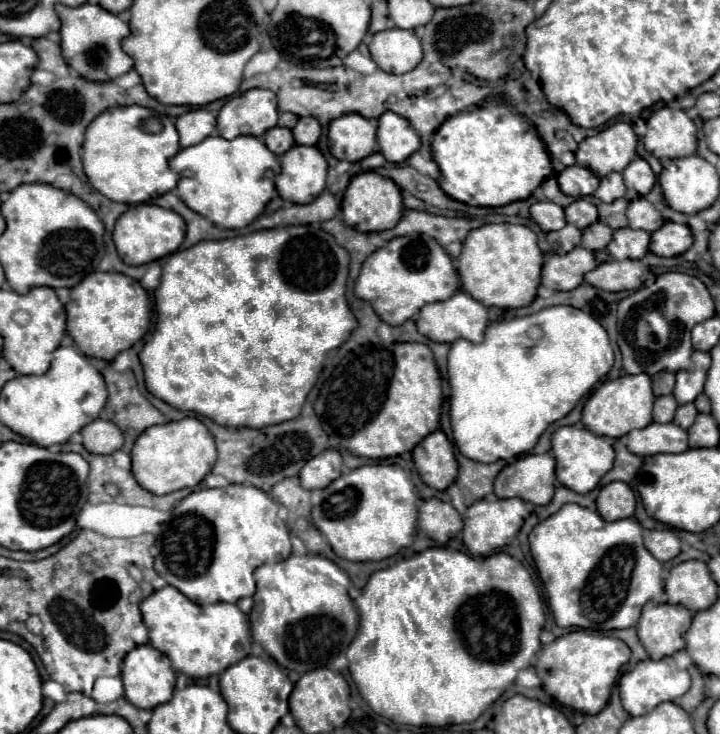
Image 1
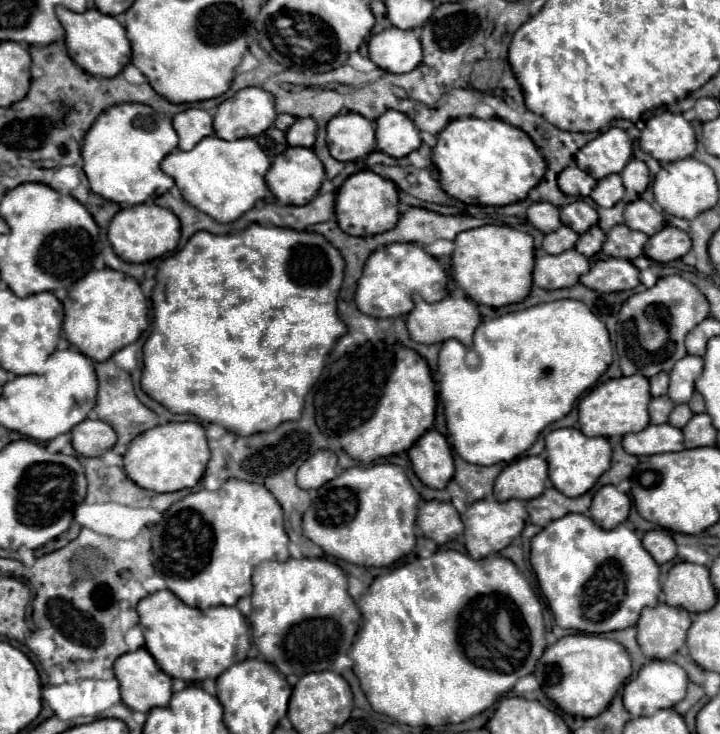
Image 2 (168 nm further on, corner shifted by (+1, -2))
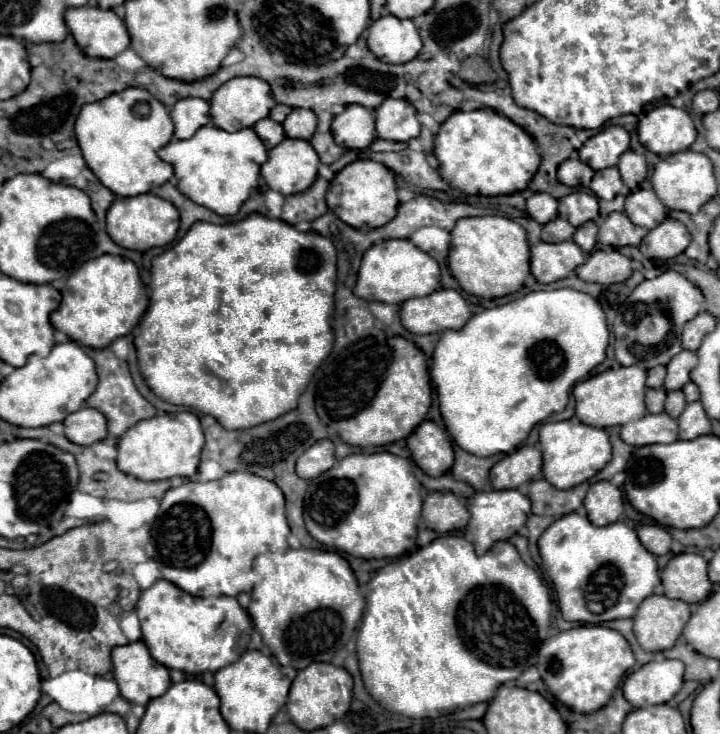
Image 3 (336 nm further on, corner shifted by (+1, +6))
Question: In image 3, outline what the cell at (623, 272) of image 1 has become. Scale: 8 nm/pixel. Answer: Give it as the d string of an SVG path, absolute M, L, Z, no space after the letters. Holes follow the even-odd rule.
M596 250L582 266L576 268L576 274L584 282L598 282L610 286L630 278L632 260L618 250Z

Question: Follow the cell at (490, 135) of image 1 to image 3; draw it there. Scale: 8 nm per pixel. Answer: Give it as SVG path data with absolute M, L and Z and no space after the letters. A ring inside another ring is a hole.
M494 110L454 112L442 122L434 140L434 156L440 162L440 176L464 194L500 196L514 194L528 186L540 166L540 154L532 136L510 118Z

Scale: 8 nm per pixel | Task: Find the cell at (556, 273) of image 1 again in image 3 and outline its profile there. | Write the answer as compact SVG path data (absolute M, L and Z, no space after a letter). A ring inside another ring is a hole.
M572 240L546 244L540 242L530 248L530 270L542 284L550 284L566 278L576 266L586 262L586 254Z

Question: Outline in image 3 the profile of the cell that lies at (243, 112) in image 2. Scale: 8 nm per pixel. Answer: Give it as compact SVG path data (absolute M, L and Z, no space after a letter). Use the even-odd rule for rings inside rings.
M232 78L230 82L222 84L212 100L210 100L210 118L214 122L214 126L226 130L226 132L236 132L242 128L252 128L258 120L268 118L270 110L276 106L274 98L272 98L272 90L268 86L268 82L260 80L260 78Z

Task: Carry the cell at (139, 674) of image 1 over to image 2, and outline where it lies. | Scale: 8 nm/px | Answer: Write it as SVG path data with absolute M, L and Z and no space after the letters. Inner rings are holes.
M146 648L126 652L114 662L114 674L120 682L122 702L136 712L170 702L172 678L166 676Z

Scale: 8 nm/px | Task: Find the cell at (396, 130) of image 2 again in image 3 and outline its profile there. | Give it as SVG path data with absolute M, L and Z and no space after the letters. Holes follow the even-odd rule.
M386 98L376 110L376 132L382 140L408 142L420 136L420 122L416 110L408 100Z

